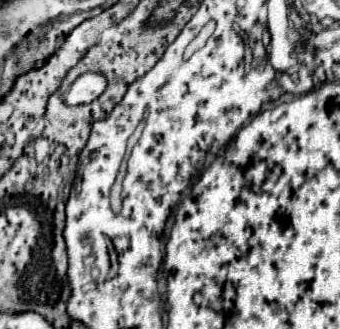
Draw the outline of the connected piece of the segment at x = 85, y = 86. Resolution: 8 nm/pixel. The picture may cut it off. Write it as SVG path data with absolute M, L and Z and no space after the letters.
M88 72L88 74L82 74L70 86L70 90L64 96L64 102L68 102L70 106L88 104L88 102L96 100L104 90L106 90L106 76L98 74L98 72Z

